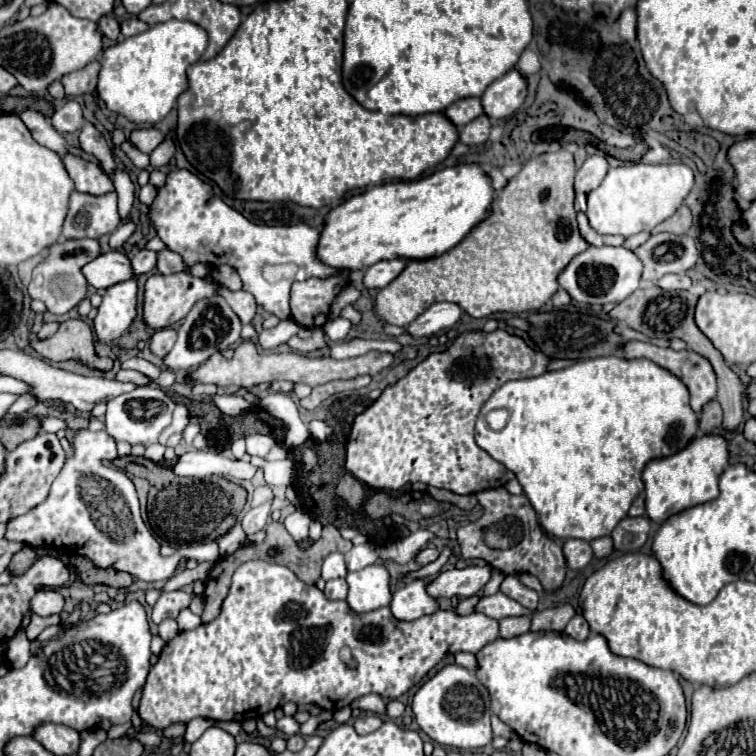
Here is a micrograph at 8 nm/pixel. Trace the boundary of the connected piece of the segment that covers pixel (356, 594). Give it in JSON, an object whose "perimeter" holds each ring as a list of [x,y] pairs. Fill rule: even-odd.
{"perimeter":[[[368,565],[360,571],[348,573],[348,605],[356,613],[368,613],[390,605],[390,575],[384,565]]]}

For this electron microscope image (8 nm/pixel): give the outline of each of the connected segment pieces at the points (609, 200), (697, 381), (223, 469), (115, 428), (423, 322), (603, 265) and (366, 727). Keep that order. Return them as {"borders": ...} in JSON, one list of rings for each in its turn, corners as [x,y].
{"borders":[[[[628,163],[610,169],[600,187],[588,193],[586,215],[592,229],[608,235],[630,237],[640,231],[652,231],[658,223],[668,219],[684,201],[694,185],[694,173],[684,163],[646,165]]],[[[624,341],[624,349],[620,349],[620,357],[622,359],[638,359],[638,357],[644,357],[644,359],[650,359],[652,363],[660,365],[662,369],[670,371],[672,375],[676,375],[688,387],[688,391],[690,391],[690,407],[696,413],[700,413],[700,409],[702,409],[704,403],[708,403],[710,399],[716,397],[716,375],[714,375],[710,363],[704,357],[700,357],[698,353],[694,353],[694,351],[674,351],[674,349],[656,347],[652,343]]],[[[190,451],[178,457],[172,471],[180,477],[208,477],[208,475],[232,475],[240,479],[252,479],[258,471],[250,463],[240,463],[226,459],[222,455],[214,455],[208,451]]],[[[152,385],[136,387],[132,393],[122,393],[108,401],[108,409],[104,415],[106,431],[116,441],[128,441],[130,445],[144,443],[148,447],[152,443],[156,443],[162,429],[172,423],[174,407],[176,407],[176,403],[172,401],[172,397],[166,391],[162,391],[160,387],[152,387]]],[[[434,303],[430,305],[416,321],[408,325],[408,333],[414,337],[430,337],[444,329],[450,329],[462,315],[460,305],[456,303]]],[[[588,247],[584,253],[576,255],[558,277],[558,285],[568,291],[574,301],[580,303],[620,303],[640,287],[642,263],[626,247]]],[[[364,715],[364,717],[358,717],[358,719],[354,721],[354,729],[356,729],[356,733],[360,733],[360,735],[372,733],[372,731],[376,731],[380,725],[382,725],[382,719],[380,719],[378,715]]]]}

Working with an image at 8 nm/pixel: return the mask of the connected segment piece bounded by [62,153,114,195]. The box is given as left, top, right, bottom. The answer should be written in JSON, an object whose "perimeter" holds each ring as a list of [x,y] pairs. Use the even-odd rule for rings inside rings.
{"perimeter":[[[66,153],[62,157],[62,163],[70,175],[70,179],[74,181],[74,189],[82,191],[82,193],[92,193],[92,195],[102,195],[114,189],[112,181],[108,179],[108,175],[90,161],[84,161],[72,153]]]}

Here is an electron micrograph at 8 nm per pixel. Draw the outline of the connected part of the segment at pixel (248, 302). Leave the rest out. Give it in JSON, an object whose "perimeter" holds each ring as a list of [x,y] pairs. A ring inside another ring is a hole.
{"perimeter":[[[219,286],[218,293],[226,297],[226,301],[230,303],[230,307],[234,309],[234,313],[240,317],[240,321],[244,325],[248,325],[248,323],[254,321],[254,315],[256,315],[256,307],[258,305],[256,305],[256,299],[250,293],[246,293],[246,291],[232,293],[232,291],[228,291],[223,286]]]}

